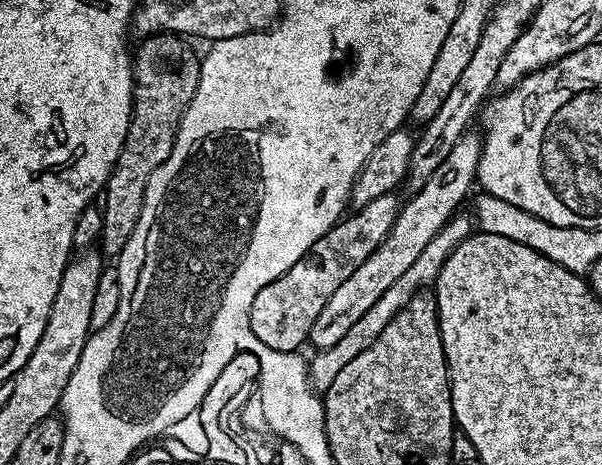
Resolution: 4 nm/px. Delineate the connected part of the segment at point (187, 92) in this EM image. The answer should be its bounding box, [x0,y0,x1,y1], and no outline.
[100,34,202,258]

